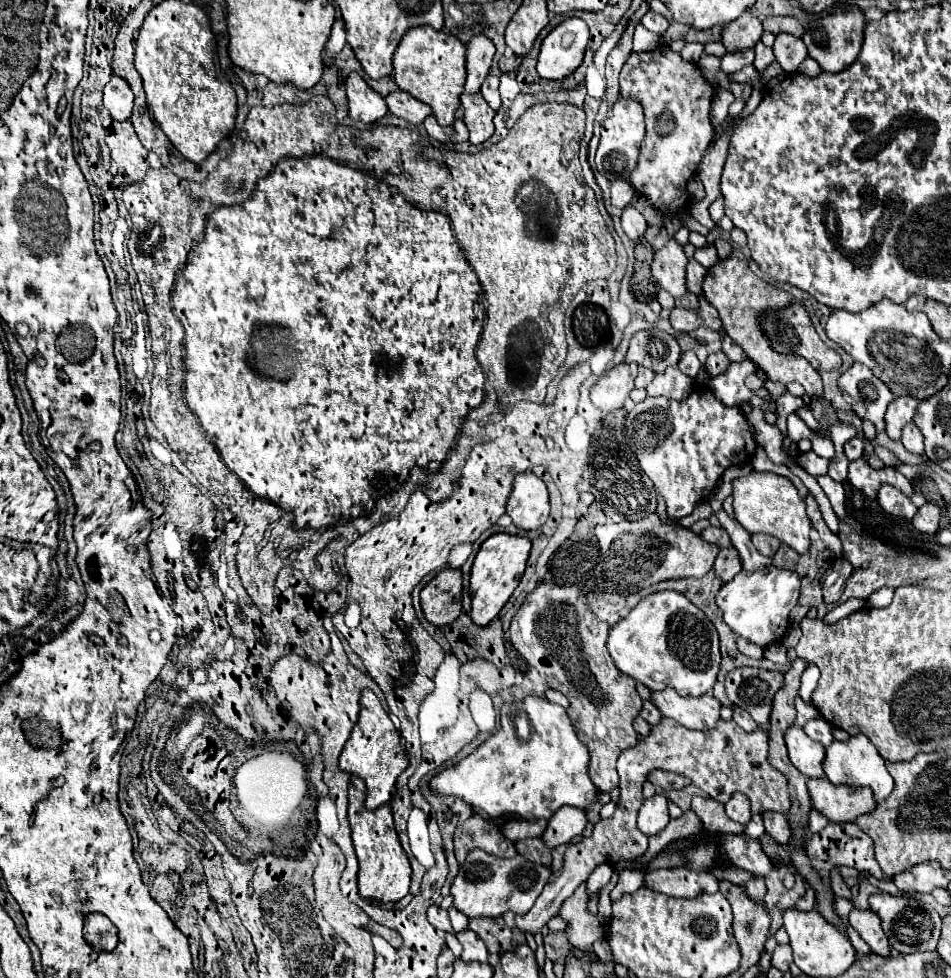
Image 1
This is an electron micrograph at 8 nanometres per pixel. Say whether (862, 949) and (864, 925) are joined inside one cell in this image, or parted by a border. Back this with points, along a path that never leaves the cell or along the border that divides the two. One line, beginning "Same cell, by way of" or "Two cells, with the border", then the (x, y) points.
Two cells, with the border (847, 923), (859, 933), (863, 941), (872, 949), (872, 952)

